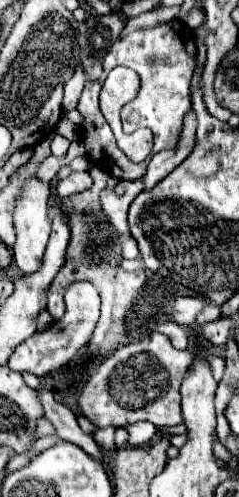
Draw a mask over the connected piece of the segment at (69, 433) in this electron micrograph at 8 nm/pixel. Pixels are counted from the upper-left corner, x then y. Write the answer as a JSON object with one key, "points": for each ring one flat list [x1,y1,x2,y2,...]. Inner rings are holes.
{"points":[[50,390,40,392,40,402,42,402,44,412,46,412,44,418,48,418,56,428,56,436,60,436,66,442,72,442,72,444,80,446,92,458,104,462,104,454,102,454,100,446,94,442,94,438,90,434,82,432,82,428,76,422,76,414,70,408,66,408,64,404,58,404]]}

